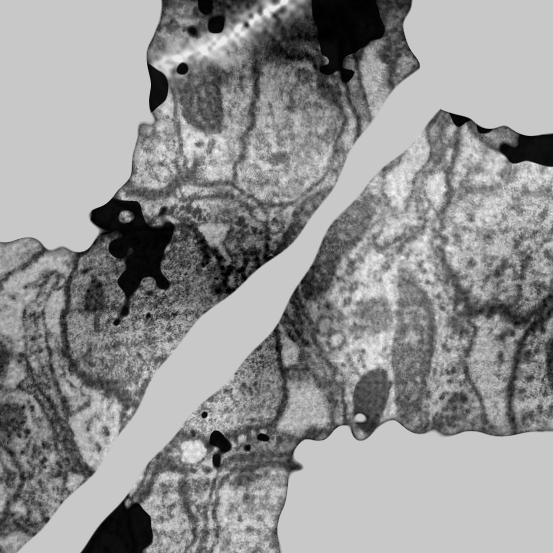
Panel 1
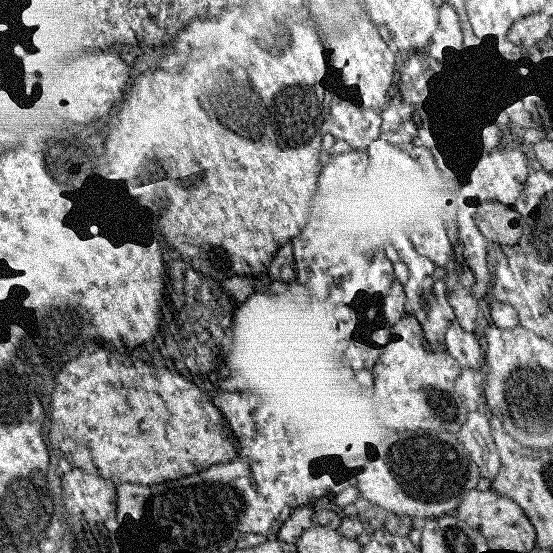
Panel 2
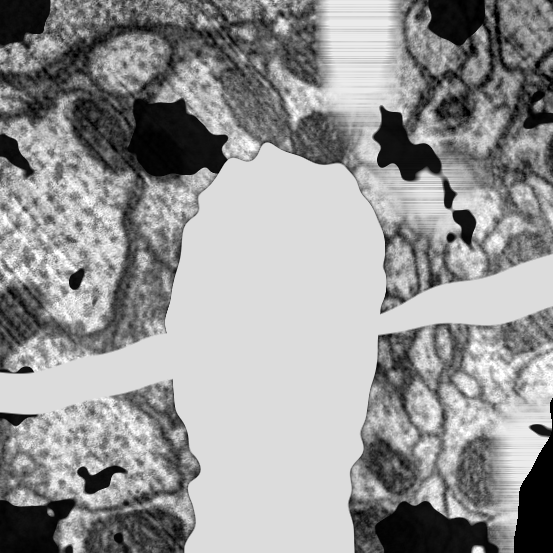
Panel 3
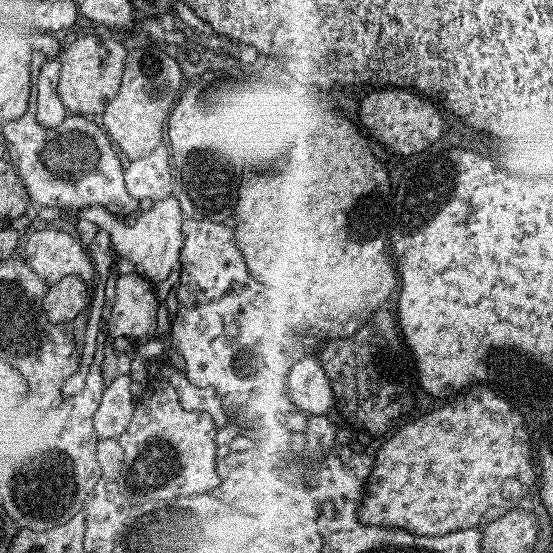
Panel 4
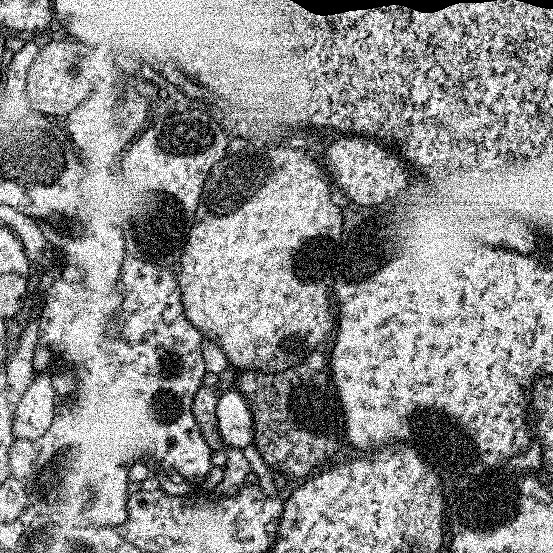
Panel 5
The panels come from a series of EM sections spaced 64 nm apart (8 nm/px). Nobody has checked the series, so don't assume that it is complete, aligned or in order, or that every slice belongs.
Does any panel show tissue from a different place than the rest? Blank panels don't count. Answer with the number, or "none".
1

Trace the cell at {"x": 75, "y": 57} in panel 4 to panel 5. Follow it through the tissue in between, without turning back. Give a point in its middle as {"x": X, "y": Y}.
{"x": 57, "y": 81}

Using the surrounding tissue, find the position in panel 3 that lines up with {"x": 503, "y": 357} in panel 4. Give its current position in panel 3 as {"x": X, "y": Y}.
{"x": 23, "y": 294}

